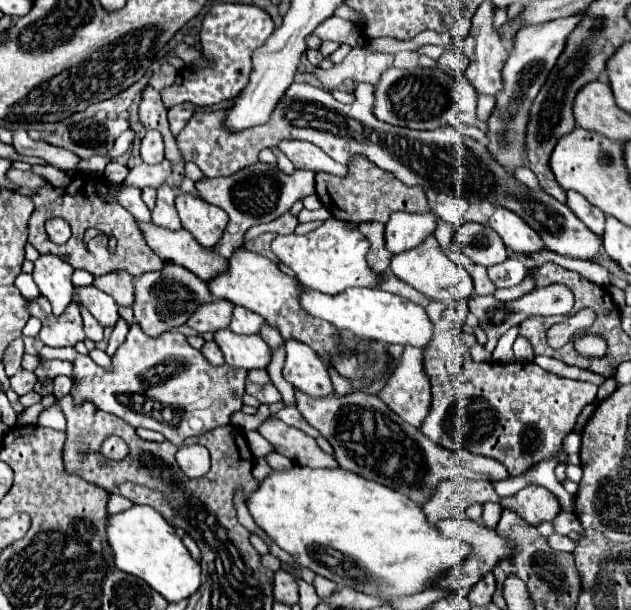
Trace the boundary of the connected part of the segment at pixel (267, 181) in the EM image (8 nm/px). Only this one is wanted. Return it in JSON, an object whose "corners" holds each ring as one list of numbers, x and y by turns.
{"corners":[[257,163,257,165,253,165,253,169,243,169,241,173,235,173,233,177,221,177,221,179,205,177,195,185,207,203,221,207,229,215,229,223,221,237,221,245,217,245,217,249,213,249,229,259,235,253,235,249,243,247,245,233,253,225,269,223,269,221,277,219,279,215,287,213,297,199,303,199,303,197,315,193,315,175,309,171,295,171,293,175,285,175,283,171,277,169,277,165]]}

